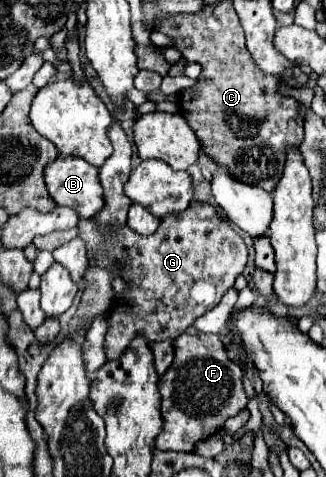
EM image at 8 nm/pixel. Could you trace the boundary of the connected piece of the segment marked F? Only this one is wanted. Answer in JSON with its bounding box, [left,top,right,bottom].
[155,335,247,453]

